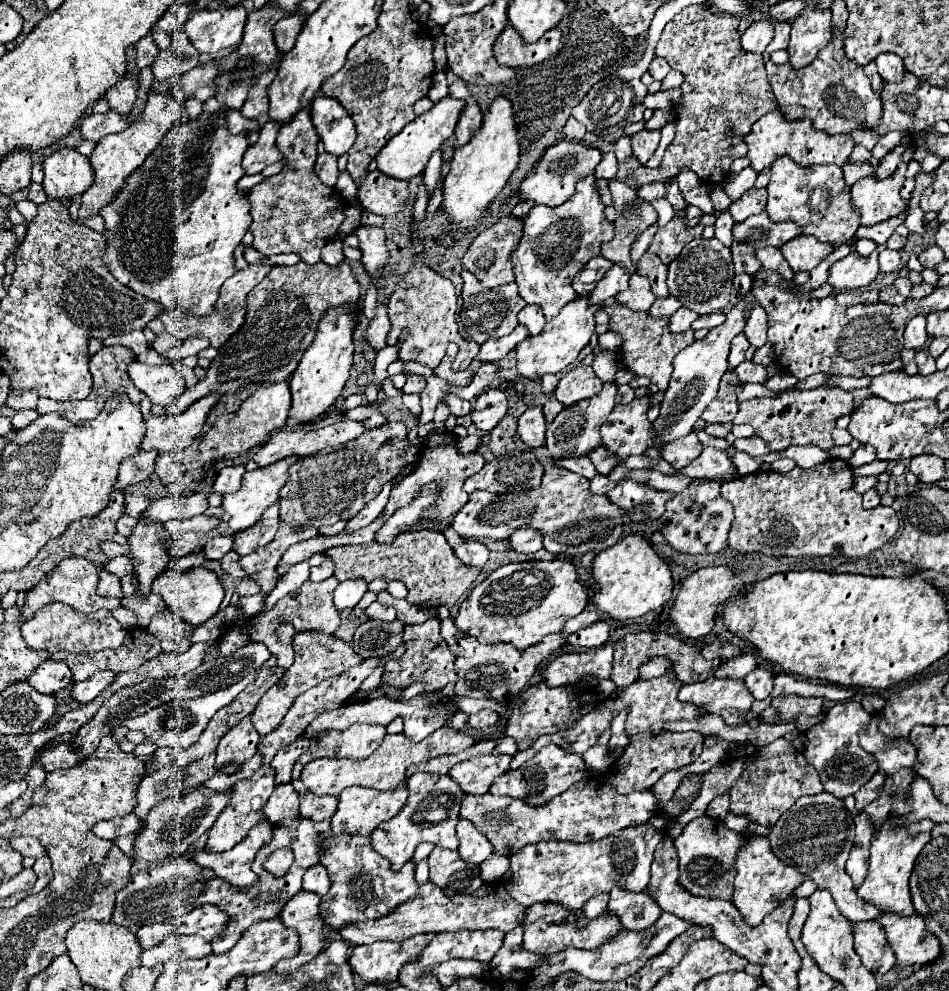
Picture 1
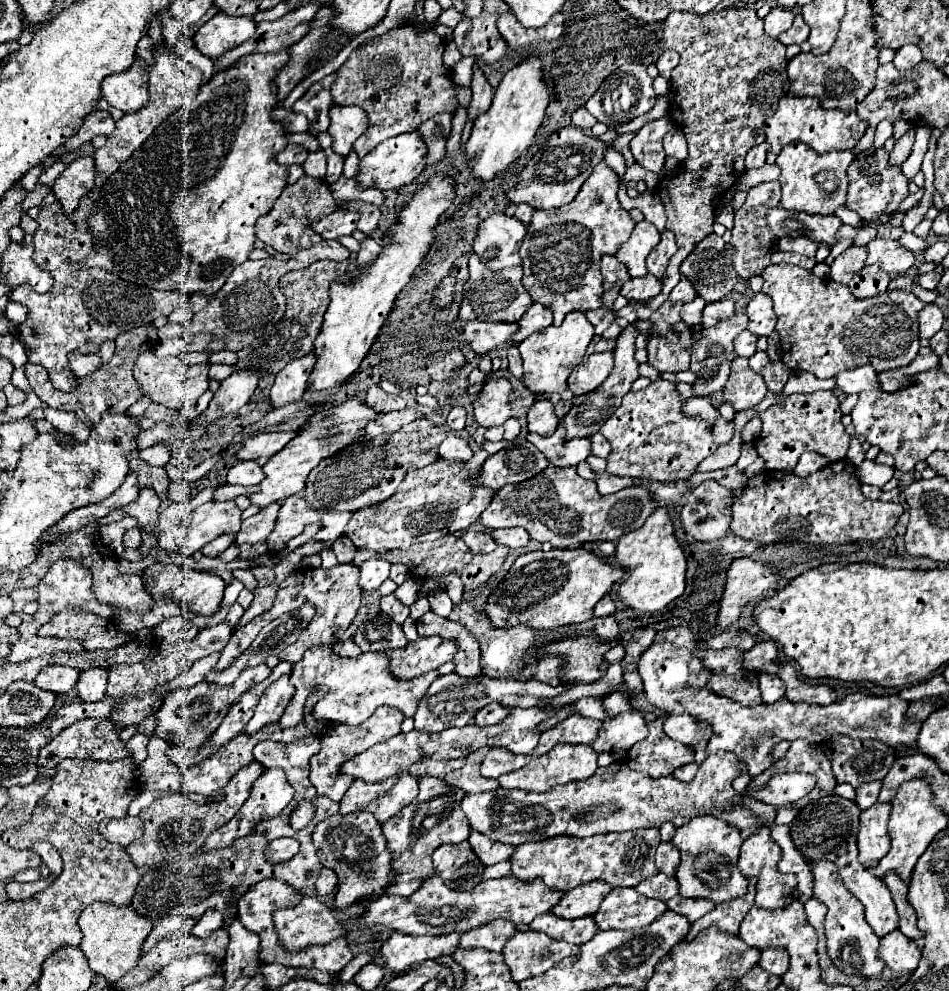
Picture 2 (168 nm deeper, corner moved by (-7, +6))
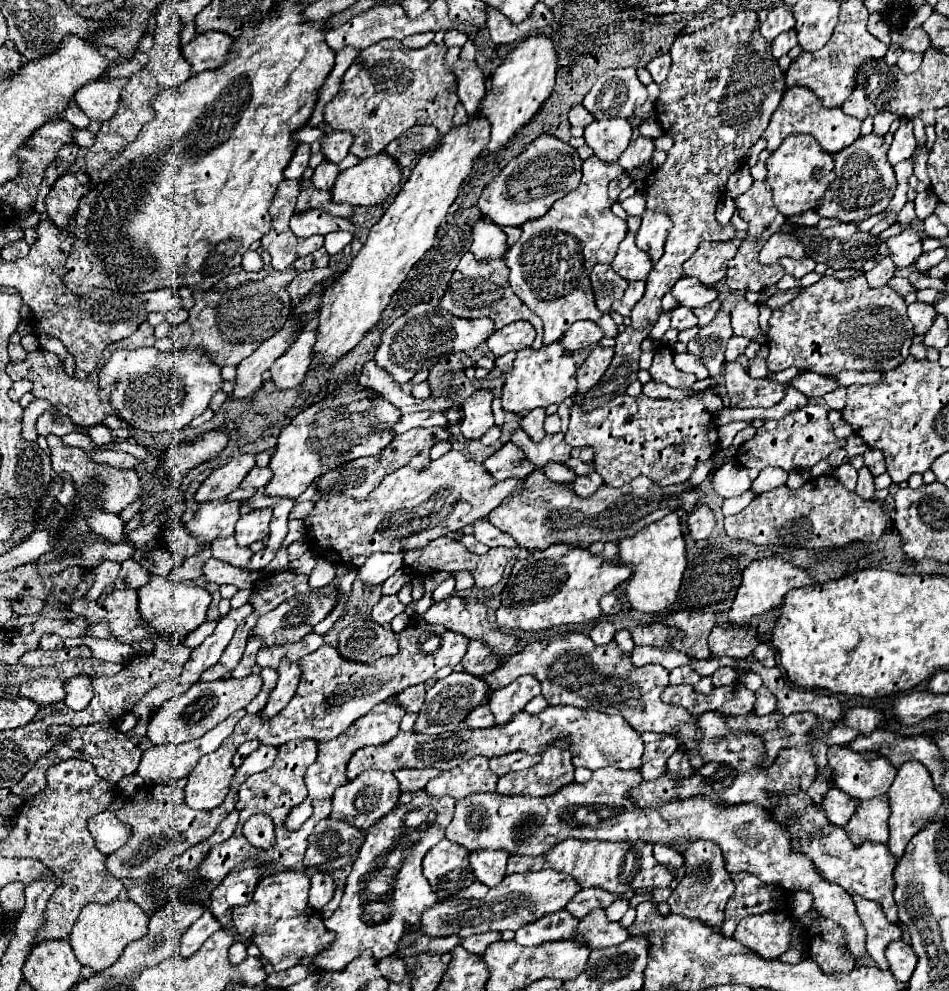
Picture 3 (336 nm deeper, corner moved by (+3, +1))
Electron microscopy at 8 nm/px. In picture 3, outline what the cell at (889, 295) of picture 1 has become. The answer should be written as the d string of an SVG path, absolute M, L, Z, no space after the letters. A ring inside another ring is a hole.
M892 277L890 279L890 283L888 283L888 287L890 289L894 289L894 291L898 291L900 295L906 295L906 293L910 293L910 291L914 291L914 287L910 285L910 281L906 279L906 277Z

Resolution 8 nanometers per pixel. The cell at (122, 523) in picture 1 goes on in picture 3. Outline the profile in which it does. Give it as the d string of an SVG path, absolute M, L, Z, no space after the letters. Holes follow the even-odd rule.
M108 543L104 559L112 559L112 561L122 563L130 557L132 557L132 547L130 545L126 545L126 543Z

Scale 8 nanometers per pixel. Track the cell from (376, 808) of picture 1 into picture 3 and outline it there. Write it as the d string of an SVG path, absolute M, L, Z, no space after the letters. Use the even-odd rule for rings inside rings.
M364 771L362 775L358 775L356 779L348 781L346 785L342 785L334 797L332 797L332 817L334 819L344 819L360 829L370 829L380 817L384 817L386 813L390 813L400 797L400 783L392 773L382 773L382 771Z

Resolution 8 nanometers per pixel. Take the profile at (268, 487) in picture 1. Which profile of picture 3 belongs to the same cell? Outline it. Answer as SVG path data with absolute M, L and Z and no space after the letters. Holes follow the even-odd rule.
M344 383L324 401L298 413L292 423L282 429L268 465L272 469L272 479L266 485L264 495L296 499L324 471L358 457L378 455L380 449L392 441L390 427L398 419L398 407L386 399L374 397L374 391L358 383Z

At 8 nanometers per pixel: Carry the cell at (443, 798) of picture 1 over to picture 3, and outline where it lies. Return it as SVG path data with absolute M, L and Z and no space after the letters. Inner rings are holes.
M426 789L402 793L394 811L368 829L352 873L346 879L340 907L324 921L328 931L336 931L336 939L332 947L316 959L316 967L342 971L364 951L372 951L376 959L388 957L396 951L400 937L406 933L406 925L420 925L420 913L438 901L422 875L422 859L444 839L454 815L454 803L452 797L432 797Z

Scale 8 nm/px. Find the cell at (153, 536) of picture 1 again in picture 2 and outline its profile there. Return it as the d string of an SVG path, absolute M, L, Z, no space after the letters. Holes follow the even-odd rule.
M146 486L140 488L140 496L134 502L122 506L122 510L124 514L138 518L138 524L142 528L152 530L158 536L158 506L160 506L160 498L156 496L152 486Z

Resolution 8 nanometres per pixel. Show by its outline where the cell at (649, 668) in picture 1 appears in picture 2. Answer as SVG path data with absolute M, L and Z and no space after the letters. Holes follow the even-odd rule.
M666 628L656 634L650 648L638 660L638 672L644 682L646 698L650 704L666 710L668 714L694 714L696 718L710 722L714 736L708 744L708 754L718 750L732 750L748 764L748 774L756 776L762 770L768 770L774 764L772 750L782 740L808 740L810 744L820 744L828 736L846 734L856 740L874 738L886 742L888 746L916 746L918 722L906 718L908 702L896 696L866 696L850 694L840 702L830 706L810 706L810 704L792 704L782 698L774 704L760 704L754 708L742 706L730 698L712 694L706 688L696 686L696 668L706 668L700 658L692 654L696 648L696 638L690 628Z

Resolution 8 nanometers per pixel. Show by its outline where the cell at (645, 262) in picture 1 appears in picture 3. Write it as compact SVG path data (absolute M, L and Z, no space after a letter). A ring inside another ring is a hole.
M644 211L642 225L636 233L636 245L650 255L652 263L660 261L664 253L664 241L670 229L672 229L672 221L664 213Z

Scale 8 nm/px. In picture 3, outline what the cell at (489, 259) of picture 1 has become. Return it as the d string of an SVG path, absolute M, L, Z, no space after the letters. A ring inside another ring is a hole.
M478 221L472 227L472 255L478 261L494 261L502 259L508 253L506 233L492 221Z

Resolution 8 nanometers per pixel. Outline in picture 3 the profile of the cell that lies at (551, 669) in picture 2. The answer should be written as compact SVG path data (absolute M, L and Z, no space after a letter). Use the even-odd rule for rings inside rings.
M524 675L510 685L494 691L488 699L488 707L496 717L496 725L506 723L514 713L520 713L524 705L536 695L540 695L540 683L532 675Z

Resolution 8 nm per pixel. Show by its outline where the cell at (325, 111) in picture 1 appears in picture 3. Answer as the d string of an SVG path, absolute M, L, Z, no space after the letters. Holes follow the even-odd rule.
M324 131L320 143L322 143L322 153L328 161L332 163L340 163L346 155L348 155L348 149L354 141L354 135L348 133L348 131Z

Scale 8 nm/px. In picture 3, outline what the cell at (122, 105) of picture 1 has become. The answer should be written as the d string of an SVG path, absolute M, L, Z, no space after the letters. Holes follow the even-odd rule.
M110 77L86 83L80 91L76 91L74 101L90 119L102 123L110 121L120 107L120 93L126 83L128 79L110 79Z

